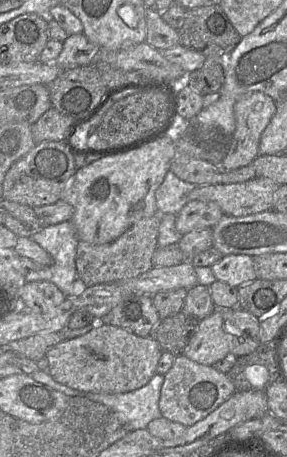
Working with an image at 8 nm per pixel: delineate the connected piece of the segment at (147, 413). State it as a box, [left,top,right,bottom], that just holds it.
[34,370,164,432]

